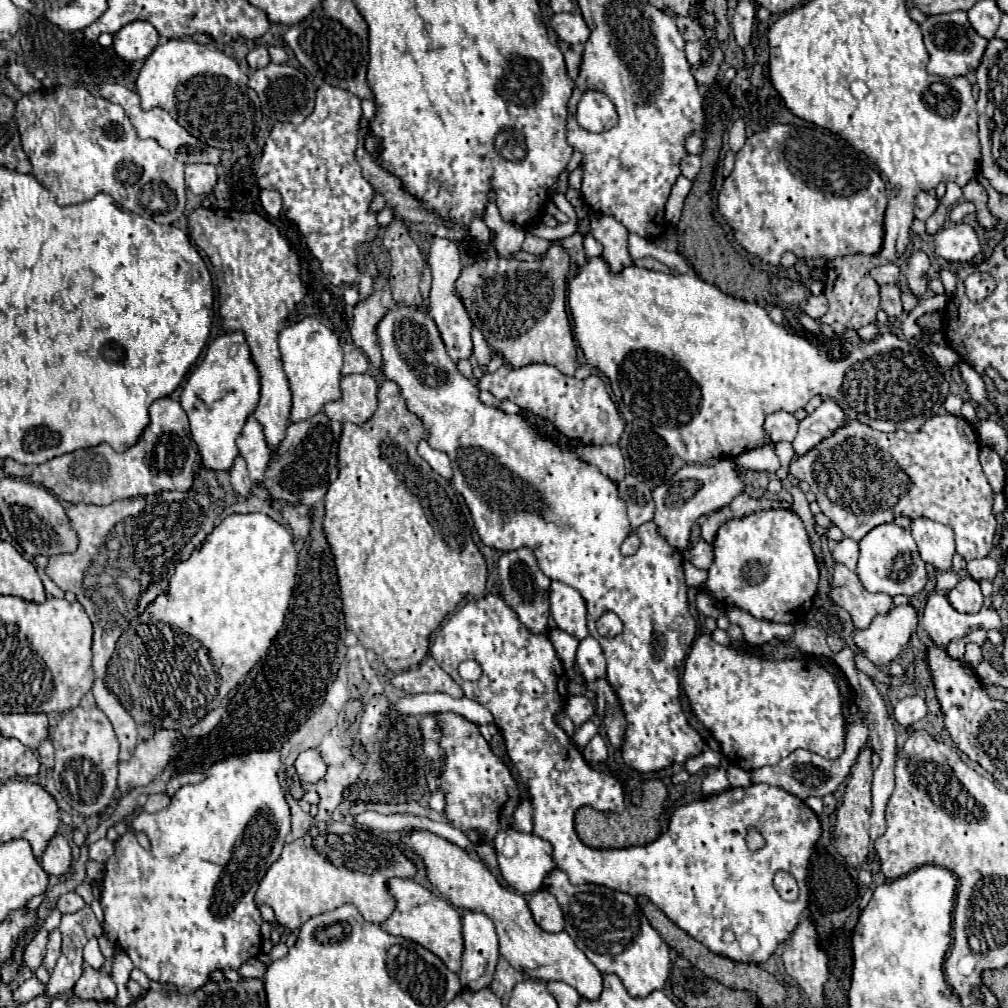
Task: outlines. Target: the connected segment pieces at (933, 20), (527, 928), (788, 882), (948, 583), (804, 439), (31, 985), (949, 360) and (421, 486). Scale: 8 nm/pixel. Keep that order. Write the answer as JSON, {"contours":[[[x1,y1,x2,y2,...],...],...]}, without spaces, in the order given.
{"contours":[[[966,11,932,15,920,25,920,29,924,35,924,45,930,53,928,73,944,75,944,77,958,77,958,75,966,75,966,71,974,71,980,65,980,59,988,41,972,29,966,17]],[[426,831,408,833,402,837,402,841,408,843,424,859,428,879,442,893,442,897,446,897,454,907,482,911,494,921,500,939,500,955,516,971,540,981,568,983,584,999,596,1001,600,997,602,973,598,971,598,967,594,963,588,963,588,957,574,945,574,941,564,931,560,933,542,931,532,919,526,899,520,893,502,887,480,859,472,859,458,845]],[[784,871,776,873,774,887,776,887,776,891,778,891,778,895,782,899,794,898,794,892,799,892,799,887,794,877,790,873,784,873]],[[936,571,936,575,934,575,934,585,938,591,948,593,956,583,958,583,958,575,954,571,946,571,946,573]],[[826,399,812,415,800,421,798,433,792,441,796,455,804,455,822,439,830,437,842,425,844,419,846,419,844,411,832,399]],[[32,977,28,981,24,981,16,991,14,991,14,1001,22,1003,22,1001,30,1001,38,995,46,993,46,983,42,983,38,977]],[[930,342,932,356,936,359,941,368,954,366,959,362,959,355,948,345,938,345]],[[384,381,378,389,378,409,372,419,368,419,364,427,344,423,338,447,340,475,330,483,324,501,326,515,322,525,336,559,346,627,394,673,420,665,428,655,430,633,440,627,444,617,454,611,464,597,482,597,488,577,484,557,472,541,452,483,434,473,417,453,422,435,424,425,408,411,396,383]]]}

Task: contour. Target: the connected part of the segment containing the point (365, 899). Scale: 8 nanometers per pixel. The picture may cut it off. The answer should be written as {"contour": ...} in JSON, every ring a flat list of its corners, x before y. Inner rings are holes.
{"contour":[[346,823,318,825,302,839,284,845,280,859,260,881,256,903,270,905,276,921,290,931,302,927,310,917,338,909,344,903,352,903,366,921,382,925,396,907,388,891,388,879,412,879,416,873,414,861,388,839]]}

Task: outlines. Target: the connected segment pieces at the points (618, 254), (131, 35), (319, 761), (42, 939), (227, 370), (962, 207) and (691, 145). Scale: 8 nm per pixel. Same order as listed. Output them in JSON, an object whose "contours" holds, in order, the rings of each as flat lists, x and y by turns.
{"contours":[[[592,217,590,219,590,235,602,243,604,253,602,259,608,263,610,271,622,271,628,265,634,265,634,259,628,253,628,231,614,217]],[[132,21,114,33,114,51,126,61,146,59,158,45,158,31,148,21]],[[308,749,308,751,300,753,294,767,296,767,302,783,318,783,320,779,324,779,324,775,328,771,328,765,324,763,324,759,320,757,320,753,316,749]],[[38,929,36,935,34,935,34,939,24,949,24,965,26,967,38,969,42,965,44,951,46,951,46,943,48,943,48,931]],[[224,333,216,337,202,359,202,363,188,377,180,403,190,419,192,439,198,443,202,465,206,469,230,469,238,455,236,437,240,435,246,417,256,409,260,399,260,373,252,363,250,347,244,333]],[[970,202,959,203,950,211,951,221,954,223,961,223,963,217,970,213,974,213,975,211,975,206,971,205]],[[690,135,690,137,686,139,686,149,688,149,688,153,692,153,692,155,702,155,702,151,704,151,704,141,702,141,702,137,700,137,700,135]]]}

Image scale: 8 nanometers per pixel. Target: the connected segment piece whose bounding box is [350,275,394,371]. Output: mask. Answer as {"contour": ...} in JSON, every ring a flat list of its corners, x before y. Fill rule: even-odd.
{"contour":[[378,275,374,279,376,293,354,307,354,323,352,323,352,339,354,343,368,355,370,365,378,371,382,367,382,355,380,355,380,341,376,335,376,323,384,319,384,311,392,307,392,295,388,289,388,281,384,275]]}

